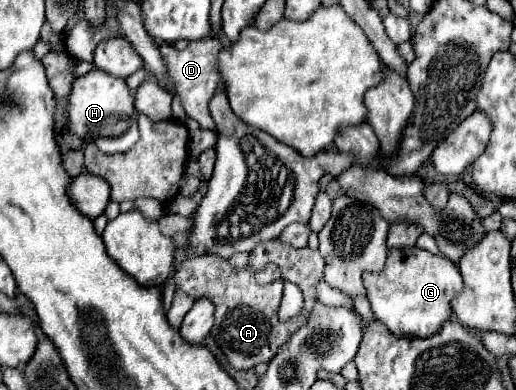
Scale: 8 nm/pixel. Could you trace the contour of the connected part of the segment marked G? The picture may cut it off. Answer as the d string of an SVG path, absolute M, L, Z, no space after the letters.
M417 246L389 250L387 262L379 274L365 274L367 298L379 322L383 322L395 336L435 336L445 322L453 318L451 302L463 290L459 266L449 258L435 256Z

